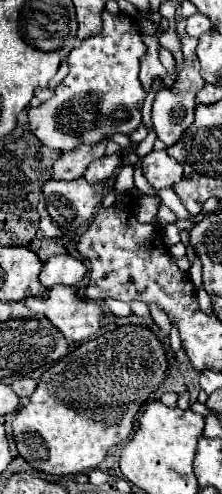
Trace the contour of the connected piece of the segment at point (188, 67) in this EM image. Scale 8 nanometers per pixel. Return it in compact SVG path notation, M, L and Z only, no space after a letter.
M182 36L182 52L184 52L184 64L178 74L176 84L172 90L200 90L204 86L204 78L200 76L200 64L196 62L196 40L190 36Z

